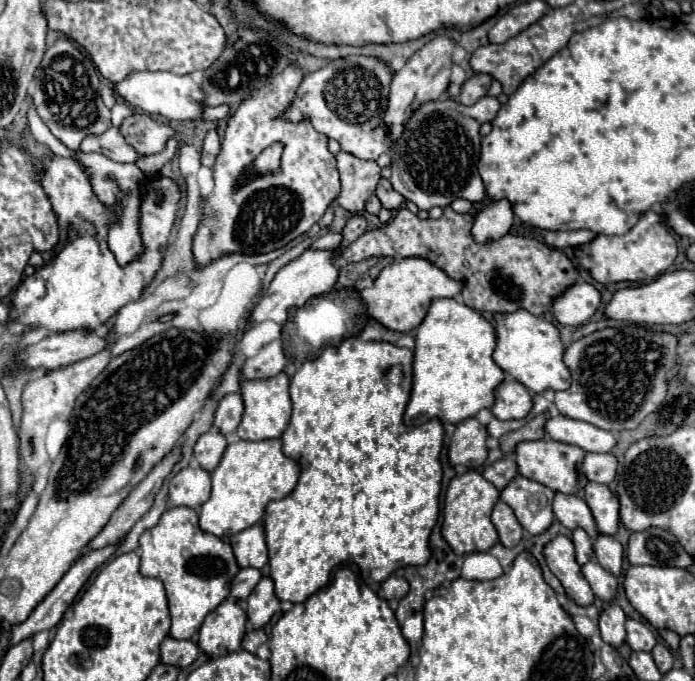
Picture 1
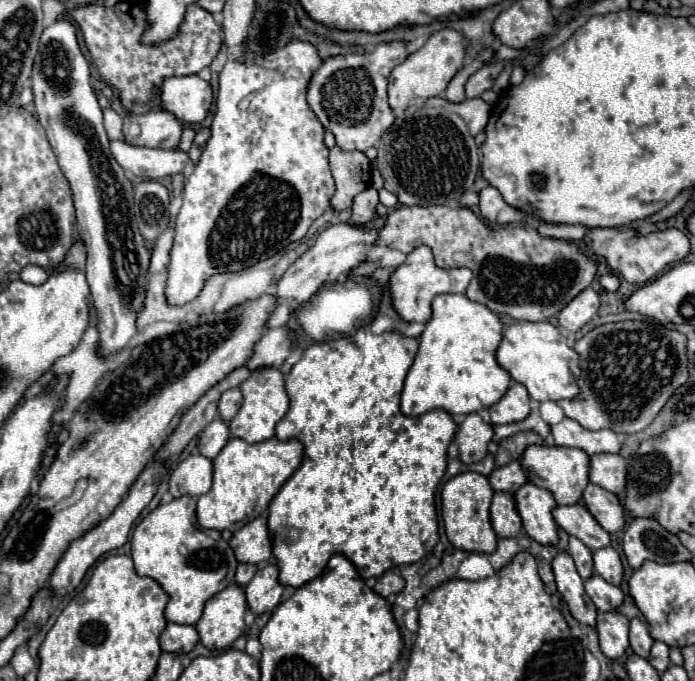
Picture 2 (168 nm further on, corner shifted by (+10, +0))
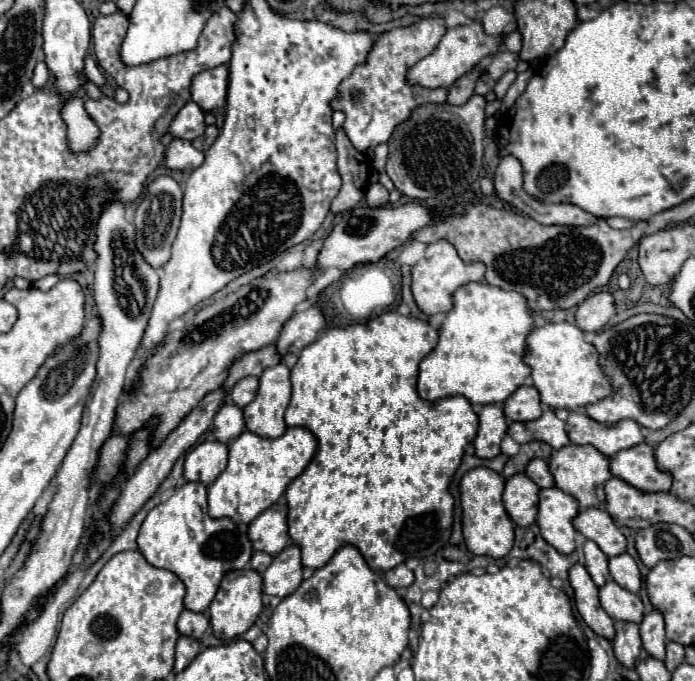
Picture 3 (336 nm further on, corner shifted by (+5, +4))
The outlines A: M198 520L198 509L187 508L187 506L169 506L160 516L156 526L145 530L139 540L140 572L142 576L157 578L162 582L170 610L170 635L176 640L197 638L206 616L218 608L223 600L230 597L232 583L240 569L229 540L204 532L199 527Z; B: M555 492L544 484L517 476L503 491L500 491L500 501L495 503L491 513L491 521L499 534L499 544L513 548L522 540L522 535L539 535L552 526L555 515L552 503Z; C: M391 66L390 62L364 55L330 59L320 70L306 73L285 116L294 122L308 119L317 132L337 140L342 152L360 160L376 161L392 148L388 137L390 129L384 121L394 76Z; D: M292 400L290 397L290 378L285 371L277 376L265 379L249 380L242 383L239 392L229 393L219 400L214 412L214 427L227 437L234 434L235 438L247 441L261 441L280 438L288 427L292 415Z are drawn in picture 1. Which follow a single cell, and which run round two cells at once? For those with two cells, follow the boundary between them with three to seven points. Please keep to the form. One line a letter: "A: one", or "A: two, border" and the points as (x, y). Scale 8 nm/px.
A: one
B: two, border (500, 501), (504, 500), (510, 505), (523, 532)
C: one
D: two, border (239, 391), (244, 410), (234, 434)

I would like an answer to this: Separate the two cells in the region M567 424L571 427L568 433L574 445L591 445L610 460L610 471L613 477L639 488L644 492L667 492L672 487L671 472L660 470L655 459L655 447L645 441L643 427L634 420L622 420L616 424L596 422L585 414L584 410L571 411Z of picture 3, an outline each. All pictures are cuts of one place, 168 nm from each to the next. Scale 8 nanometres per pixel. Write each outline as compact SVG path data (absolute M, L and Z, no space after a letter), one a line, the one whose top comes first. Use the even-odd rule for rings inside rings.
M577 410L571 411L567 424L571 427L571 443L594 446L607 458L645 441L643 427L631 419L604 424L587 416L584 410Z
M644 441L616 453L609 458L613 477L621 478L644 492L669 491L673 477L671 472L660 470L654 452L655 447Z

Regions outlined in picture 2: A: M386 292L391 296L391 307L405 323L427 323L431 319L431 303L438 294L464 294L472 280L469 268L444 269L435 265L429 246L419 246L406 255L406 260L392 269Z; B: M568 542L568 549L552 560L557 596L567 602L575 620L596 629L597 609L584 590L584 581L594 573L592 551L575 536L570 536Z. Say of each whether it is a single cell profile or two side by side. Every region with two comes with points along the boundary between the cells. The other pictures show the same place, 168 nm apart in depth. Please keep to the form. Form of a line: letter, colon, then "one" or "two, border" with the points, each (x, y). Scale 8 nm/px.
A: one
B: two, border (567, 550), (567, 553), (573, 560), (576, 571), (584, 580)

